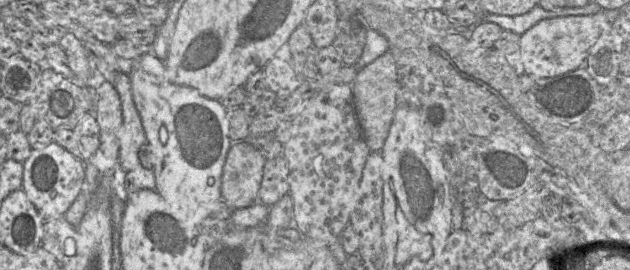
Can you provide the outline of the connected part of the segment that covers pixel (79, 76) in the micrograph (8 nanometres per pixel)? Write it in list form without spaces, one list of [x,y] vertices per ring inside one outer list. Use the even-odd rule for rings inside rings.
[[[67,31],[63,37],[60,39],[58,45],[60,48],[64,51],[69,66],[71,70],[75,74],[75,79],[70,80],[74,84],[76,84],[79,87],[85,87],[86,82],[91,77],[91,68],[90,68],[90,56],[88,52],[86,51],[83,44],[69,31]]]

